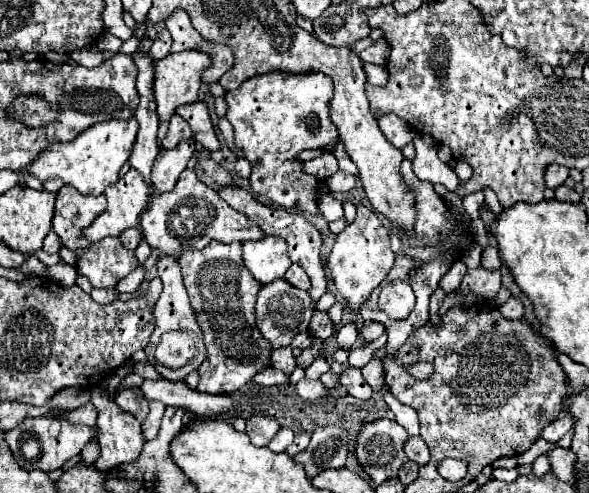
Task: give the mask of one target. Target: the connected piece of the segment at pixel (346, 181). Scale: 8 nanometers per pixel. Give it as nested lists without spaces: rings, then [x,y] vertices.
[[[338,171],[326,183],[331,192],[349,192],[357,186],[358,177]]]

